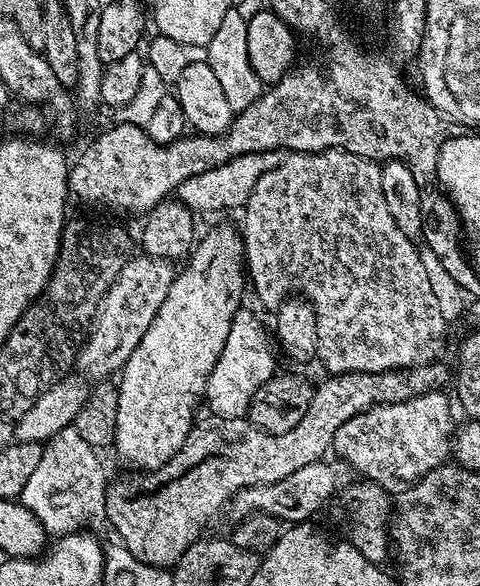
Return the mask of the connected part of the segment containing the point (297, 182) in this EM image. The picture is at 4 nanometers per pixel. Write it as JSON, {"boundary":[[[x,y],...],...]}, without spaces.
{"boundary":[[[307,151],[305,153],[287,154],[282,165],[260,177],[248,197],[241,212],[240,234],[244,248],[244,266],[248,272],[248,283],[252,295],[259,299],[270,313],[277,312],[284,300],[295,293],[310,300],[316,313],[316,337],[318,338],[317,362],[327,367],[331,376],[351,375],[352,373],[393,373],[411,367],[423,367],[435,362],[446,343],[446,315],[442,312],[442,303],[434,292],[434,283],[430,280],[430,271],[422,260],[420,252],[414,248],[415,240],[400,233],[392,212],[384,202],[384,188],[380,185],[382,168],[373,159],[365,159],[347,151]]]}

